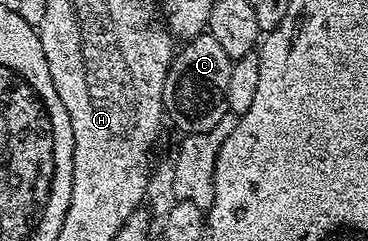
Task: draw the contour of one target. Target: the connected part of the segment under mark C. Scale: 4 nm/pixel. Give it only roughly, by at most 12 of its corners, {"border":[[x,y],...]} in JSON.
{"border":[[208,33],[176,52],[164,114],[181,135],[230,114],[234,60]]}

